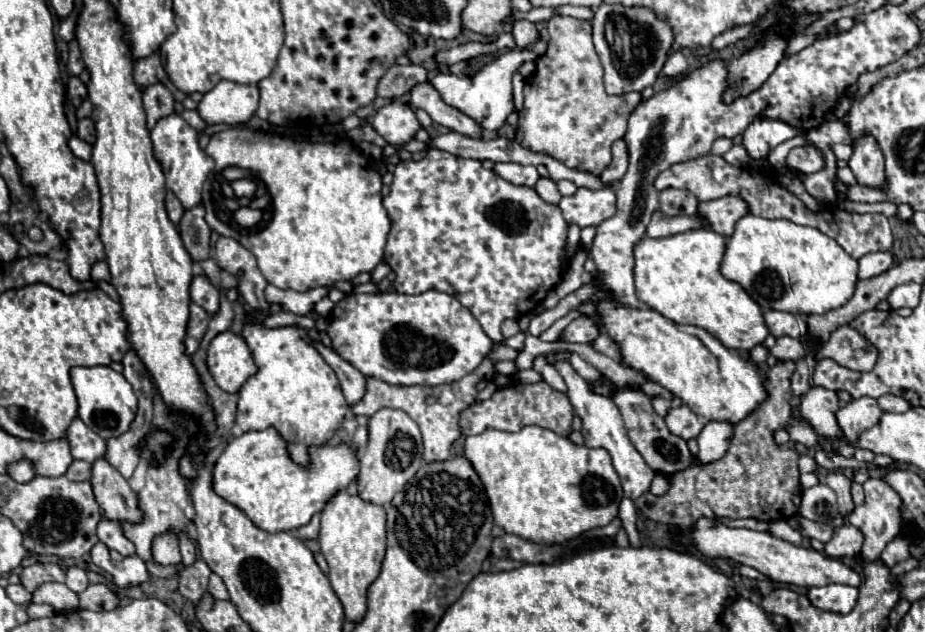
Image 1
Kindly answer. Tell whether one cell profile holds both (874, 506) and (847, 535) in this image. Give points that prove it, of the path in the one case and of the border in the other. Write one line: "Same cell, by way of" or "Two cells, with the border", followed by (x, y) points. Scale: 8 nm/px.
Two cells, with the border (845, 523), (852, 524), (853, 526), (855, 526), (855, 528), (858, 528), (863, 533), (863, 547), (861, 548), (861, 551), (859, 552), (857, 558)

